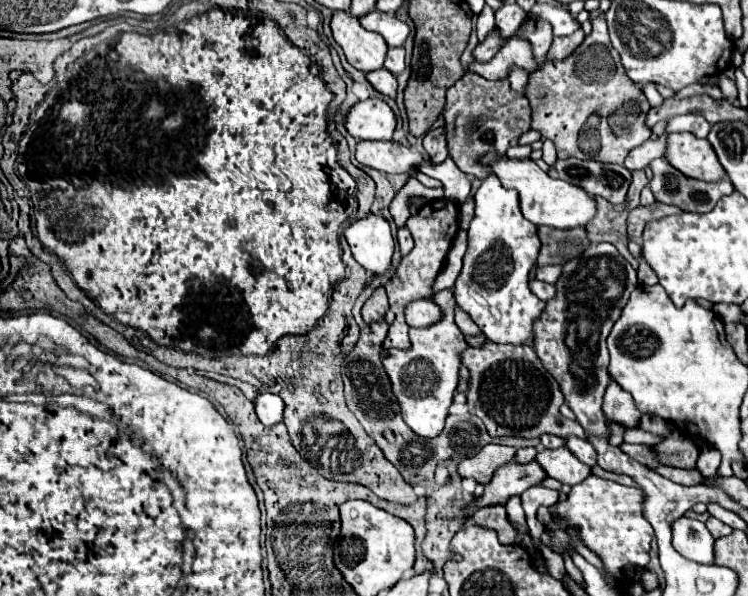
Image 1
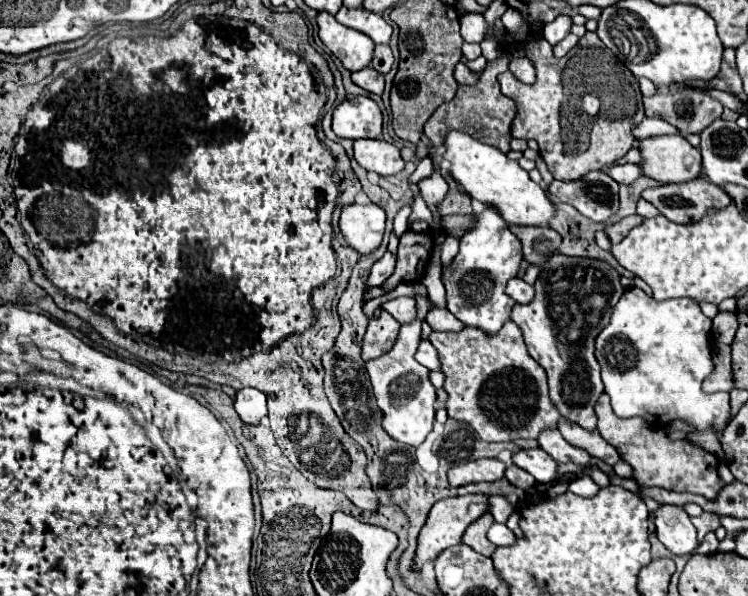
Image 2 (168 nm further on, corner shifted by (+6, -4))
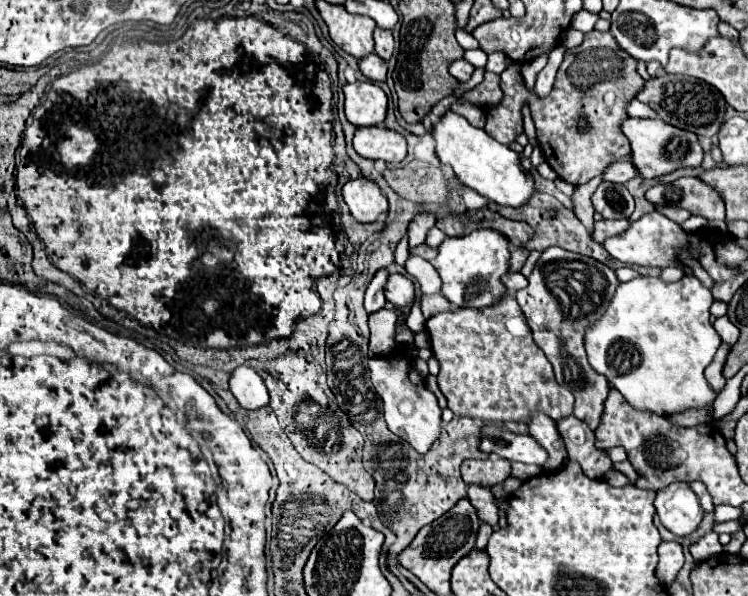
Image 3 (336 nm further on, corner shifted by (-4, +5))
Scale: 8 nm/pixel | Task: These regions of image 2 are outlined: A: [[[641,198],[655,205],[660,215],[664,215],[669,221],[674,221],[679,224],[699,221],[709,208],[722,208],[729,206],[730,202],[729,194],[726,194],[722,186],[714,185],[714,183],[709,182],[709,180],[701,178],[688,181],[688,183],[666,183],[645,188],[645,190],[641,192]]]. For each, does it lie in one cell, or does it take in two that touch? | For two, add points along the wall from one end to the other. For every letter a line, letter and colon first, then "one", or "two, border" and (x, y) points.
A: one

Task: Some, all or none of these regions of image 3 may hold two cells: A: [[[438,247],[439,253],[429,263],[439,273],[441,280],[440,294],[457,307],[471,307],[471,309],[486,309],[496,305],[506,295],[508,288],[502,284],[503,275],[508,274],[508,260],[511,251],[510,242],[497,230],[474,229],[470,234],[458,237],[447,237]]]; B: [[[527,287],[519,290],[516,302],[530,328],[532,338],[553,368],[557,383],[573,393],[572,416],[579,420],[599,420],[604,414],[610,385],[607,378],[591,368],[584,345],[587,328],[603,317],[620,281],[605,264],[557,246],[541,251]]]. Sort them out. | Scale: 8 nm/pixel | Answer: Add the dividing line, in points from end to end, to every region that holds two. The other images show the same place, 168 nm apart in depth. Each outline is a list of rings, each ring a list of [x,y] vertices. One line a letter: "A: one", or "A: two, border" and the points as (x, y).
A: one
B: one

